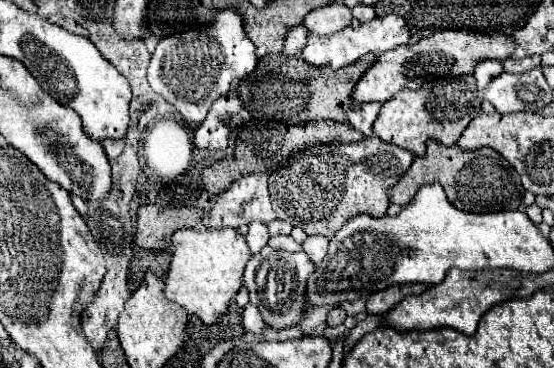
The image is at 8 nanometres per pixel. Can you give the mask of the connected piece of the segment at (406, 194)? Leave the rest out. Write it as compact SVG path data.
M427 141L427 155L415 157L411 169L401 177L401 181L389 189L389 201L397 205L407 205L419 187L439 183L451 205L469 213L495 213L519 209L523 201L523 185L517 171L505 161L497 151L481 147L475 151L463 151L457 145L447 147L437 141Z

